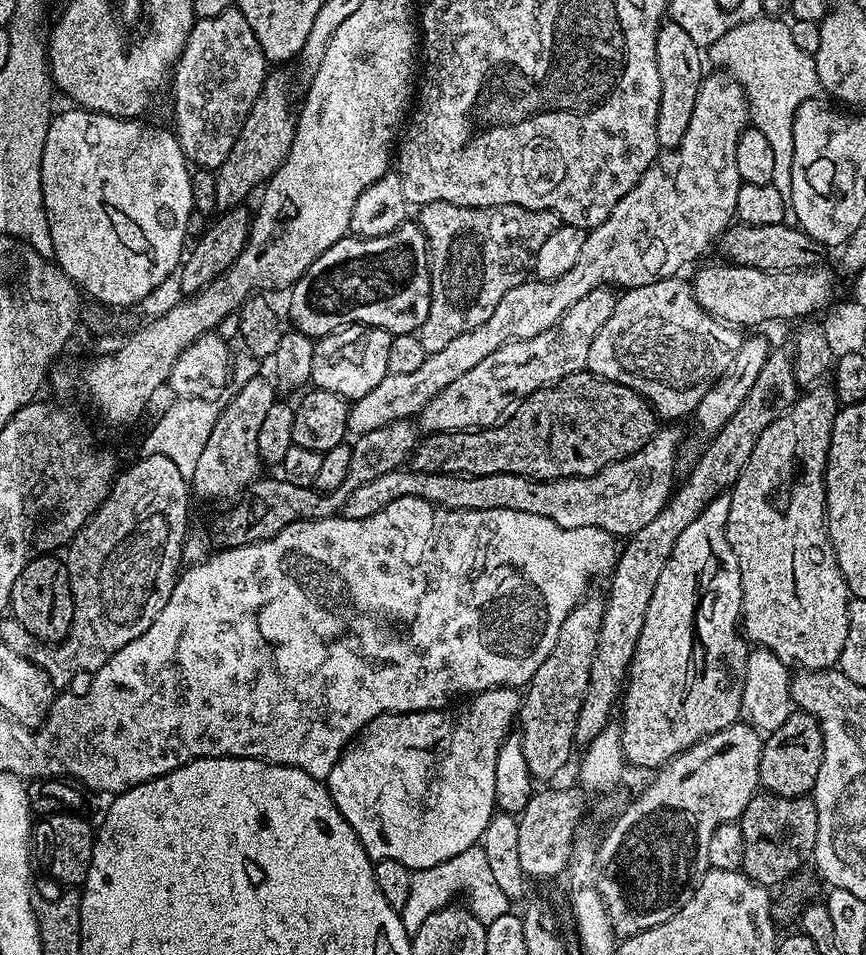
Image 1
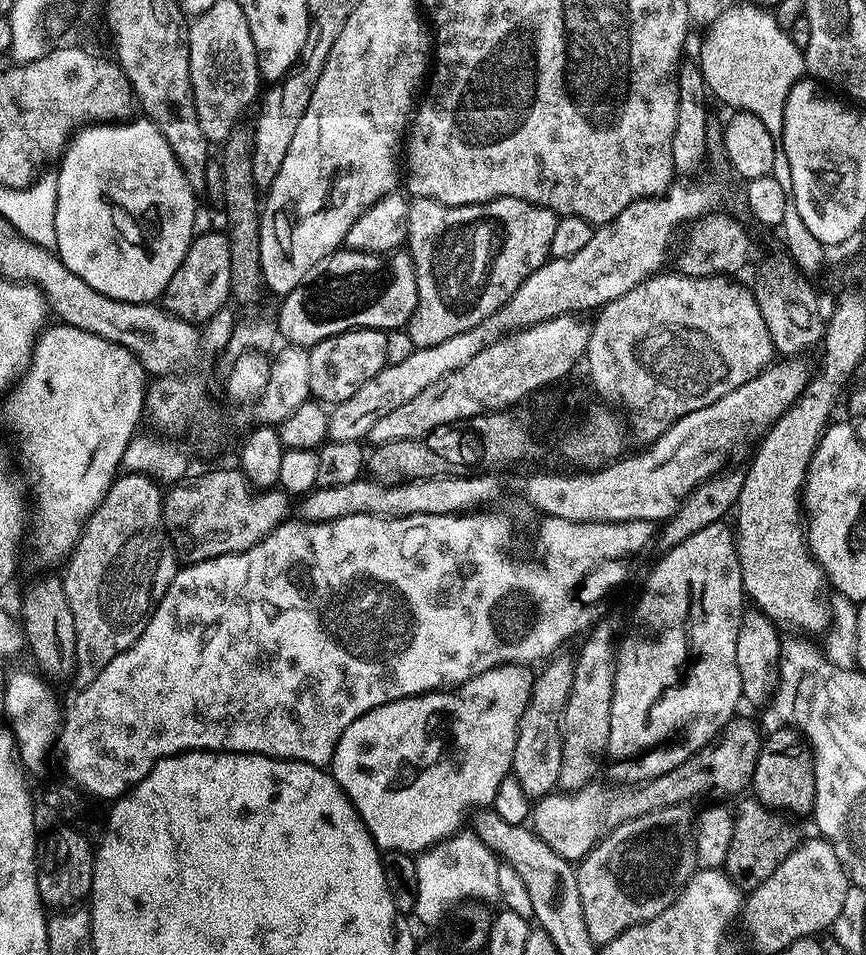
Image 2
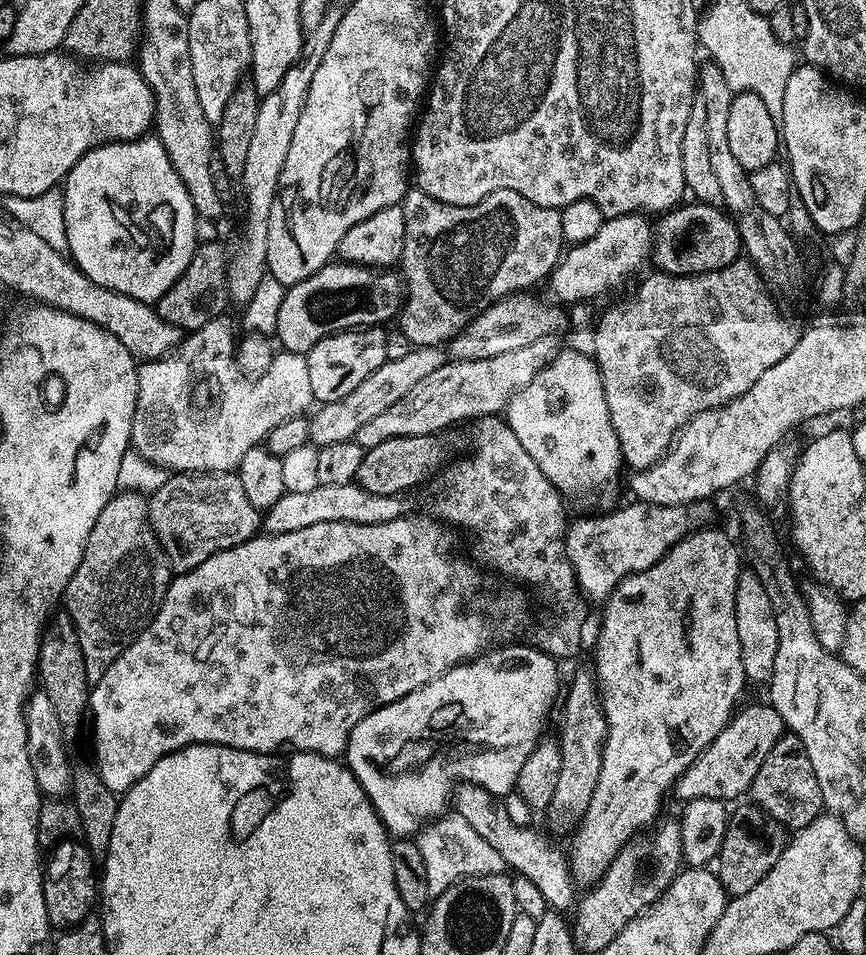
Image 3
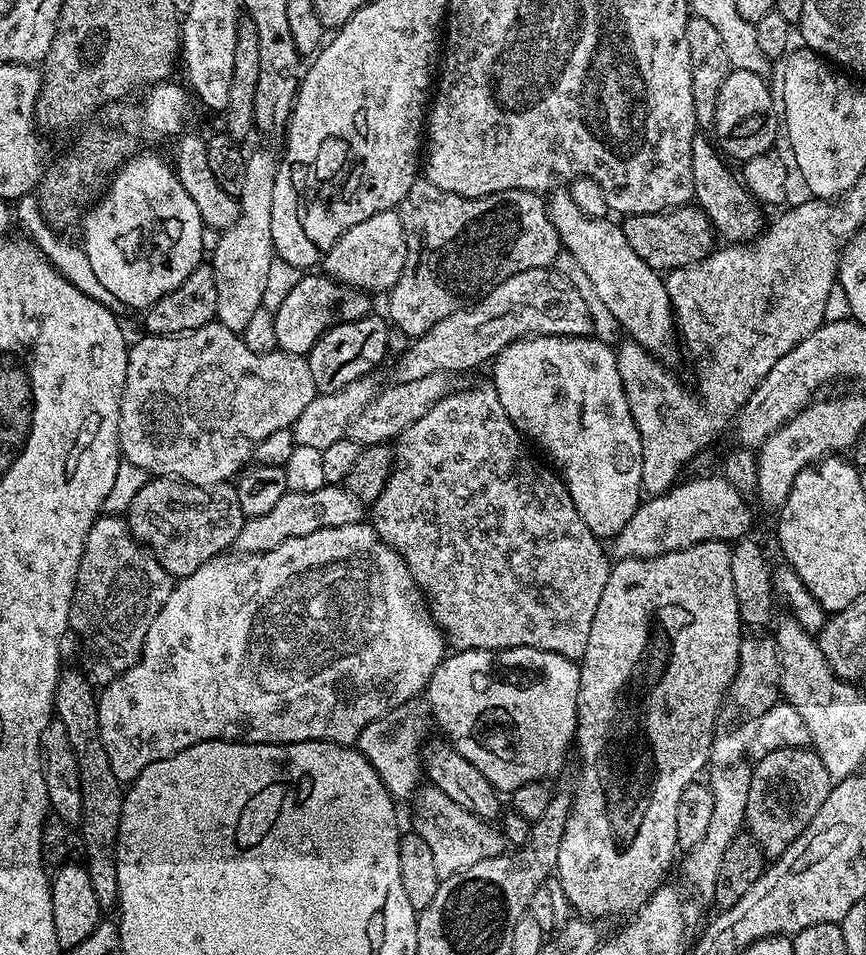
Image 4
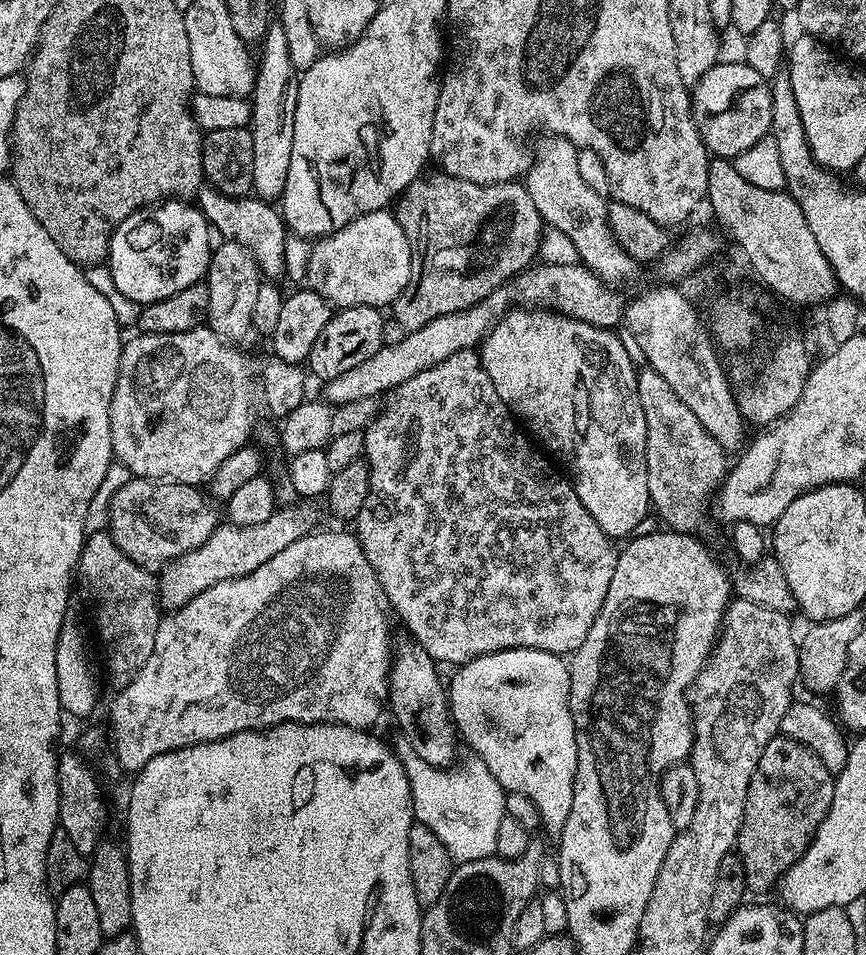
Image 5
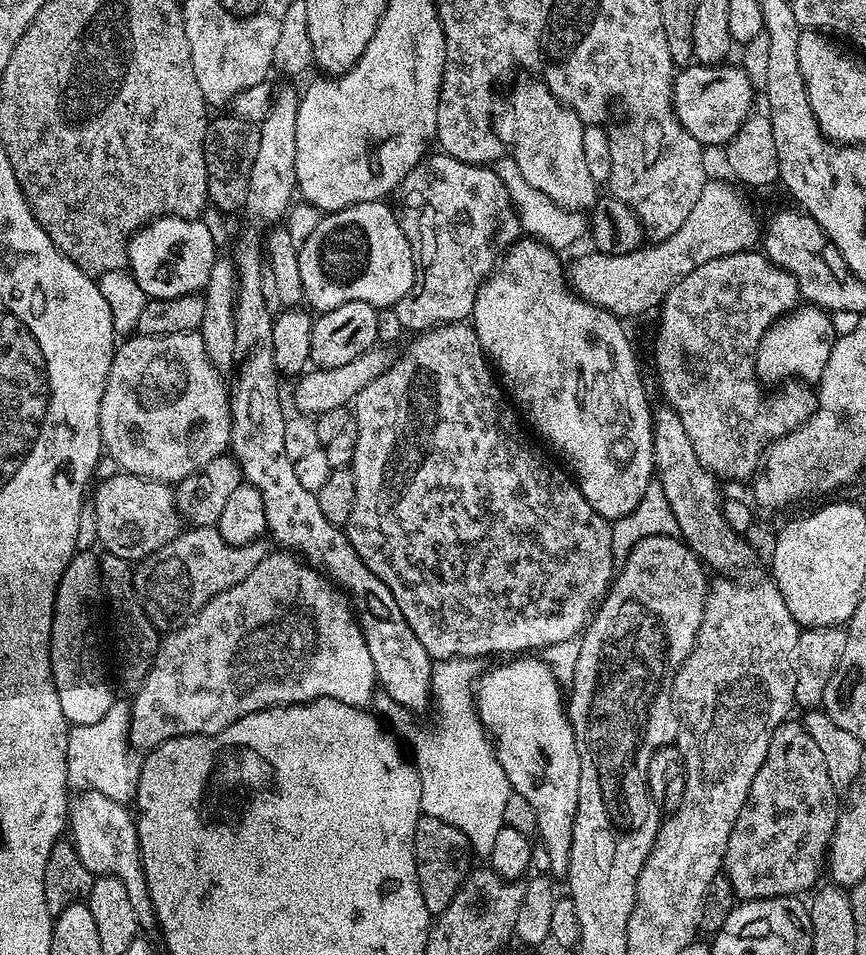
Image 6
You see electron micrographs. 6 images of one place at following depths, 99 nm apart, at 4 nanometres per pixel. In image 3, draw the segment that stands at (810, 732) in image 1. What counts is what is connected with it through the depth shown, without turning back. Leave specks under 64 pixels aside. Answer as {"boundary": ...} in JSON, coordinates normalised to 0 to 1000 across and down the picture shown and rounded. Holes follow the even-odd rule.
{"boundary":[[[906,769],[896,778],[894,785],[885,790],[868,820],[866,834],[870,834],[868,838],[879,850],[910,869],[930,867],[949,853],[952,846],[949,827],[945,827],[945,815],[940,812],[940,802],[935,802],[935,794],[920,771]]]}

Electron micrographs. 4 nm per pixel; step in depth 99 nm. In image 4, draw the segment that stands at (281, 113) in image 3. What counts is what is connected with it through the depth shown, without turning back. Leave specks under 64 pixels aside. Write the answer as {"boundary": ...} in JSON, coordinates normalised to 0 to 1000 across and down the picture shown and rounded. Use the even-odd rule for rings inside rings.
{"boundary":[[[286,159],[283,166],[283,181],[277,212],[277,223],[270,237],[253,244],[249,261],[244,261],[242,275],[247,283],[247,295],[252,297],[252,325],[249,335],[266,346],[282,349],[291,331],[304,323],[304,308],[312,274],[316,269],[312,228],[316,216],[316,191],[321,175],[320,160]]]}

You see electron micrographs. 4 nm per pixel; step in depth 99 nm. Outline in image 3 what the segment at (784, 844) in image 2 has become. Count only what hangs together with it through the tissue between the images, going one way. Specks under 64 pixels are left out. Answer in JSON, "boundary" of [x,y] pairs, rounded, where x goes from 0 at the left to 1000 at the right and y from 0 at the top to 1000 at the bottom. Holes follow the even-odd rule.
{"boundary":[[[855,844],[842,853],[838,876],[827,899],[827,914],[837,937],[856,938],[868,932],[902,897],[910,875],[904,864],[879,850],[876,845]]]}

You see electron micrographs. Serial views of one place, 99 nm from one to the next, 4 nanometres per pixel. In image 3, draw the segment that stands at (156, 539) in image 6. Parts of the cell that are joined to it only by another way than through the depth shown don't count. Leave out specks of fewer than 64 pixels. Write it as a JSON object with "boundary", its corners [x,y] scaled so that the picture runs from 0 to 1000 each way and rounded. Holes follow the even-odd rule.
{"boundary":[[[273,494],[200,497],[185,513],[170,520],[170,526],[171,545],[189,573],[189,579],[194,581],[195,592],[204,600],[224,597],[233,588],[238,588],[238,584],[262,574],[284,569],[297,560],[303,549],[301,537],[293,530],[289,530],[289,521],[284,521],[284,513],[279,513],[279,505]]]}

